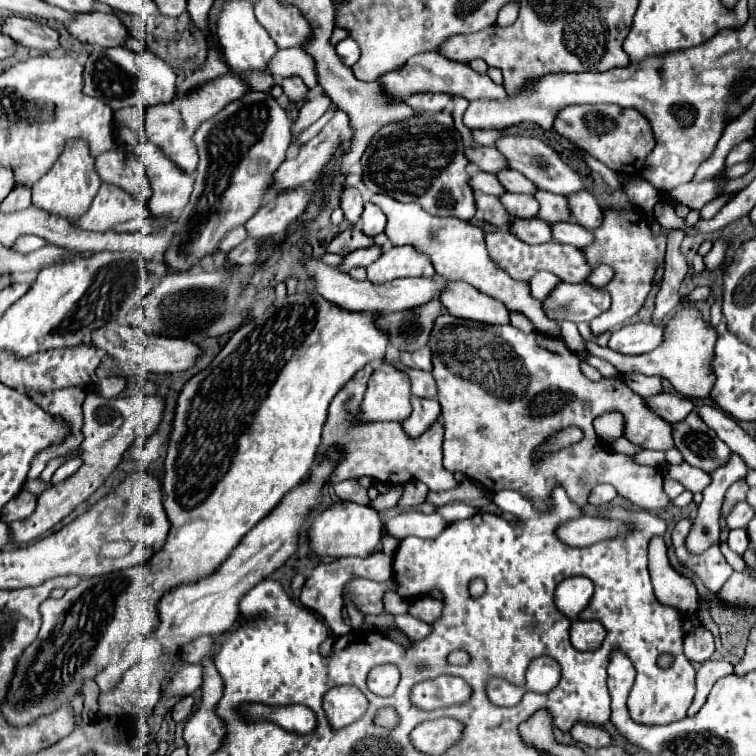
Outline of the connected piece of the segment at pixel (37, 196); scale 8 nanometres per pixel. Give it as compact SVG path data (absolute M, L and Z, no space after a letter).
M73 138L67 142L67 148L57 158L53 168L33 184L33 204L51 214L59 214L63 218L75 220L89 208L99 186L101 186L101 178L95 170L95 158L89 152L89 144L81 138Z

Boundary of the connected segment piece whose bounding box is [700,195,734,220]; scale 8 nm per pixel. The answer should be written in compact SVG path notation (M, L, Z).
M724 195L712 200L700 210L700 218L703 220L713 218L713 216L715 216L715 214L733 197L734 195Z

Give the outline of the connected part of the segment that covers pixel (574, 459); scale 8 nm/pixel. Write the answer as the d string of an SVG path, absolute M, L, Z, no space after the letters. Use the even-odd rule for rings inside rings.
M451 314L439 316L435 322L435 328L431 332L429 348L433 352L433 378L437 380L439 390L439 404L441 404L441 422L445 428L445 442L443 442L443 464L451 472L461 472L467 478L479 482L489 492L497 490L517 490L533 500L534 506L540 512L547 512L550 508L550 493L554 486L565 486L571 502L575 502L579 508L587 506L589 492L597 484L611 484L617 494L625 500L629 500L633 506L641 510L661 510L669 504L667 494L663 492L664 474L659 468L638 465L632 456L611 452L601 448L601 442L597 440L597 434L593 430L591 420L601 416L601 412L607 410L621 410L625 412L625 438L633 444L639 444L647 450L669 450L673 448L673 426L665 420L661 420L641 398L635 394L623 378L611 376L601 378L599 382L593 382L585 378L579 370L579 358L575 352L571 352L563 340L545 336L543 332L531 332L525 334L513 326L493 326L473 320L461 320ZM487 388L499 388L499 396L491 394ZM455 402L463 402L459 406L461 420L455 420ZM567 426L577 426L583 432L583 438L567 448L561 448L557 452L549 452L543 456L543 462L533 462L535 450L549 438L555 436L559 430Z

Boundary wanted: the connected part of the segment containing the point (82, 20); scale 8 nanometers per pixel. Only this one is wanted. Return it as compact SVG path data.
M89 12L73 18L73 24L67 24L67 30L81 42L99 44L105 48L123 46L129 30L113 12Z

